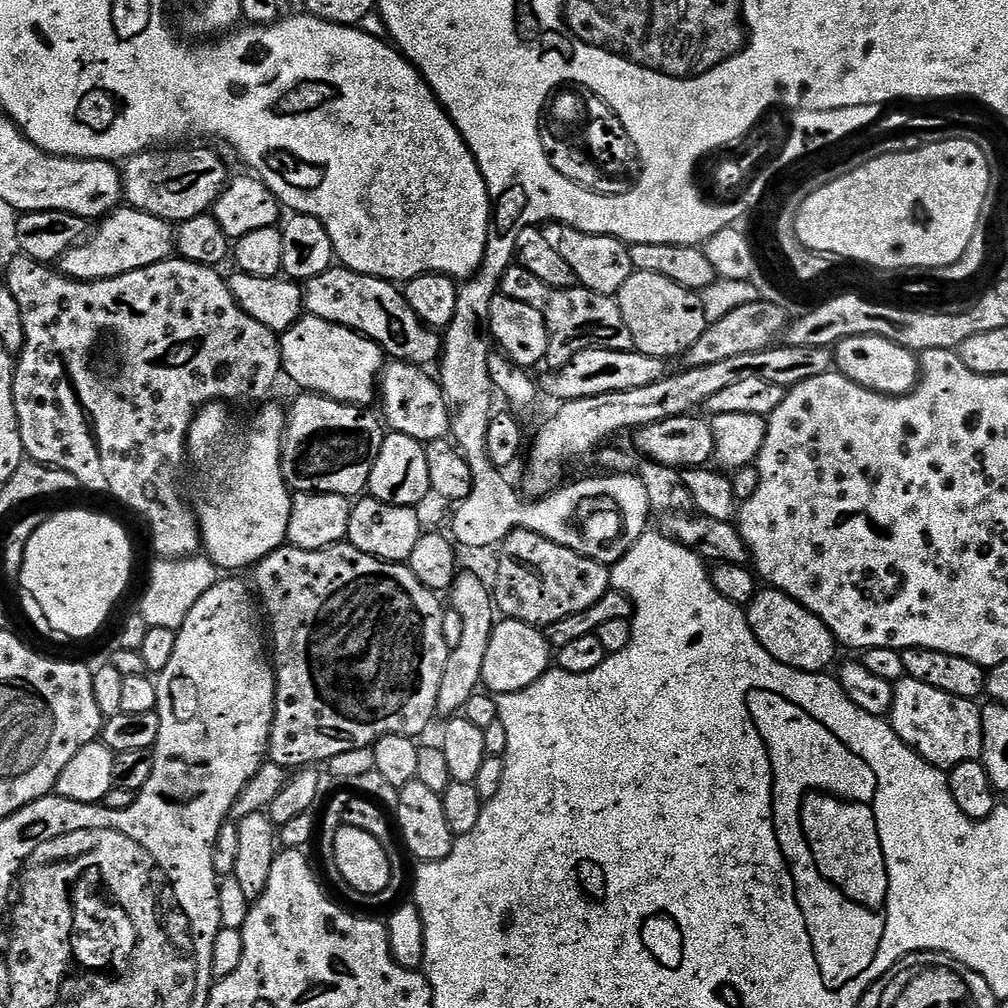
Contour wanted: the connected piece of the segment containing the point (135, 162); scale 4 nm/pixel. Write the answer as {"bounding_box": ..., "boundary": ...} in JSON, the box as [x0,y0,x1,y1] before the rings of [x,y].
{"bounding_box":[122,148,230,222],"boundary":[[[180,148],[177,152],[149,150],[129,156],[122,168],[124,200],[131,207],[169,222],[205,215],[230,179],[224,160],[208,148]]]}

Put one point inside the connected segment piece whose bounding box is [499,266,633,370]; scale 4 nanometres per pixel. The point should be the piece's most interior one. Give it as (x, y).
(577, 319)

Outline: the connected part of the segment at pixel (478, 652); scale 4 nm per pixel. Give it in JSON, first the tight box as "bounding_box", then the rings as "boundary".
{"bounding_box":[437,571,496,718],"boundary":[[[461,571],[448,592],[449,605],[462,619],[462,639],[458,646],[449,651],[446,670],[443,672],[442,683],[439,686],[437,715],[443,718],[455,717],[466,702],[474,696],[481,685],[483,659],[492,632],[496,625],[495,599],[491,589],[483,584],[472,571]]]}

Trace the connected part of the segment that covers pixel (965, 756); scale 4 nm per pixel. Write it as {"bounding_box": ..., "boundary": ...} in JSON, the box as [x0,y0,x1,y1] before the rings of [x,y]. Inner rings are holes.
{"bounding_box":[890,678,982,770],"boundary":[[[905,678],[894,685],[890,723],[898,738],[935,768],[951,770],[962,762],[980,760],[982,718],[976,700],[958,698],[946,694],[946,690],[934,690],[934,686],[926,686],[926,682]]]}

